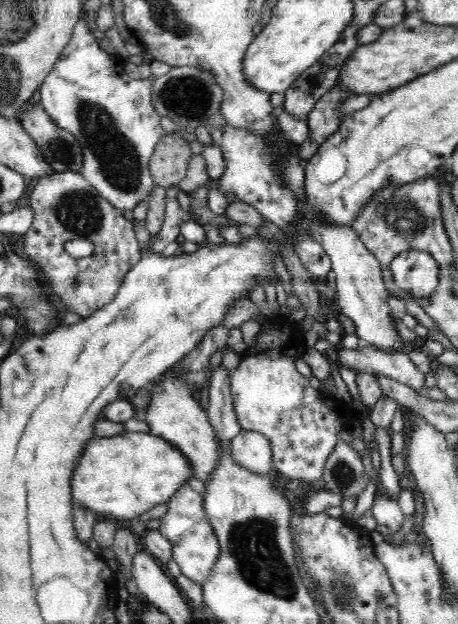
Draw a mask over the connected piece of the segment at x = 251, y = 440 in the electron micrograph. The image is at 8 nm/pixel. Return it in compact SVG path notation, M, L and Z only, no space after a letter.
M243 431L231 440L233 462L251 472L268 474L272 471L273 452L271 442L257 431Z

